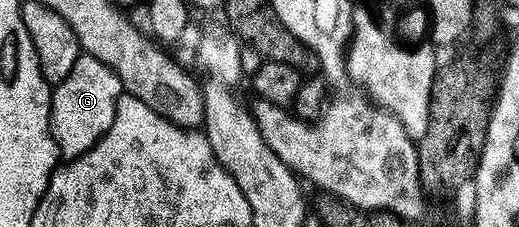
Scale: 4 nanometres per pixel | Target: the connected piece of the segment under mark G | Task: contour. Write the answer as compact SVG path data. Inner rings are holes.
M82 55L71 66L71 74L63 78L53 89L51 114L49 124L53 127L53 137L57 143L60 155L65 158L81 156L95 142L107 134L111 122L115 122L117 99L123 94L119 78L99 58Z

